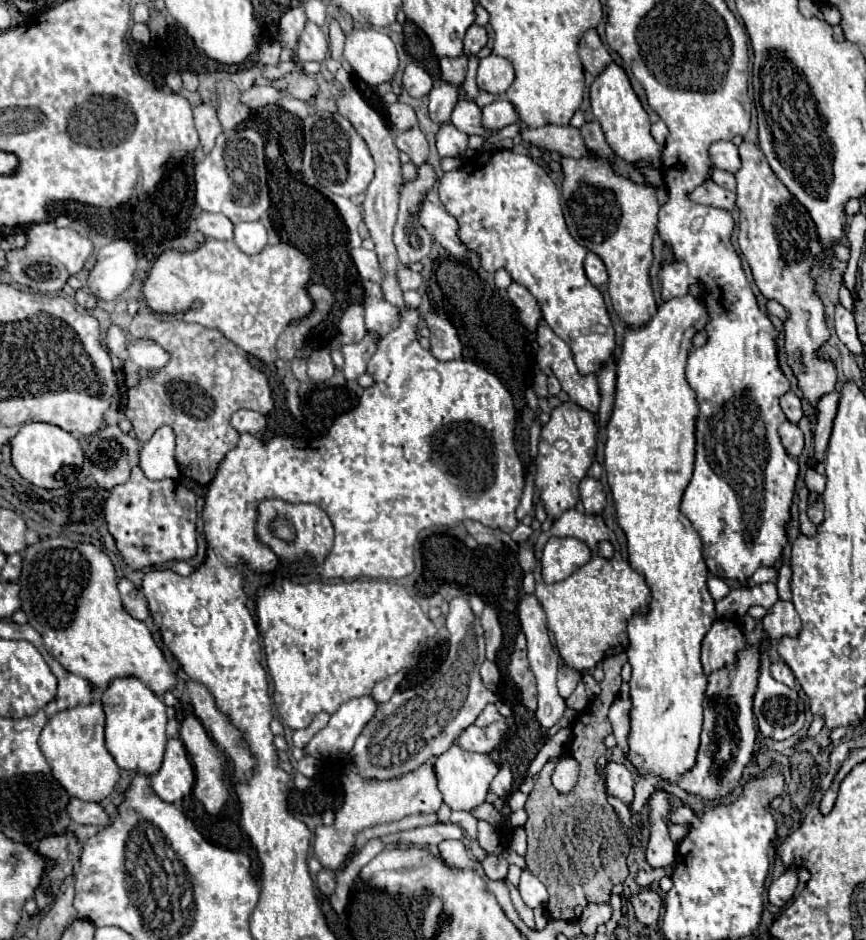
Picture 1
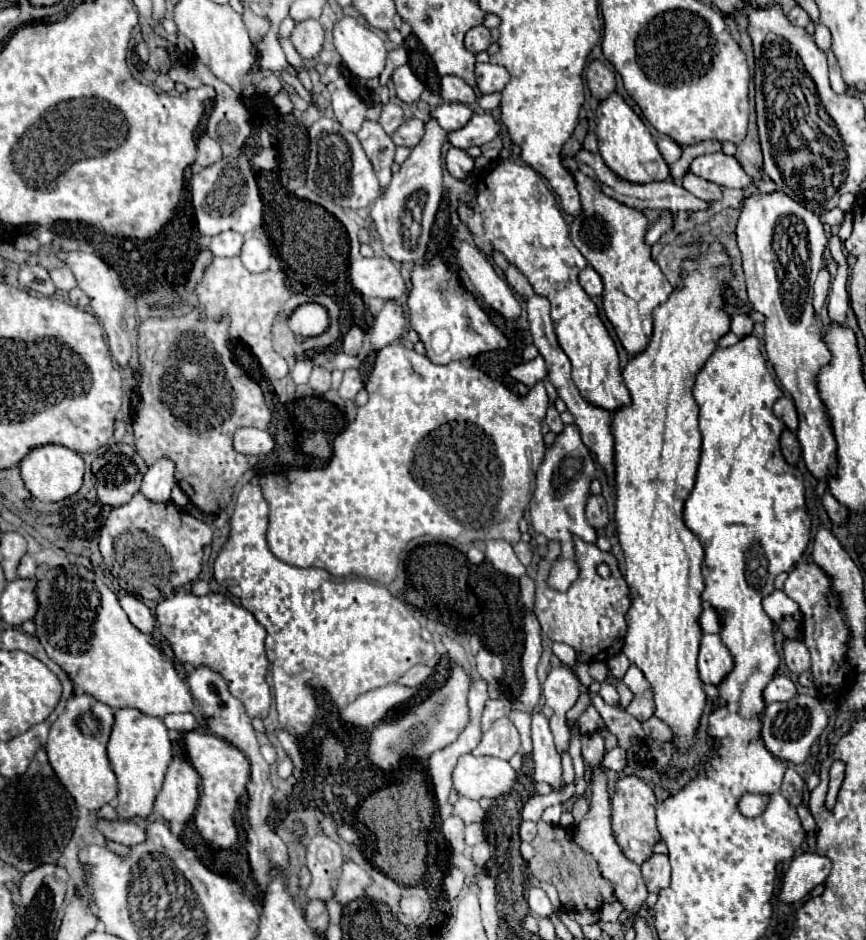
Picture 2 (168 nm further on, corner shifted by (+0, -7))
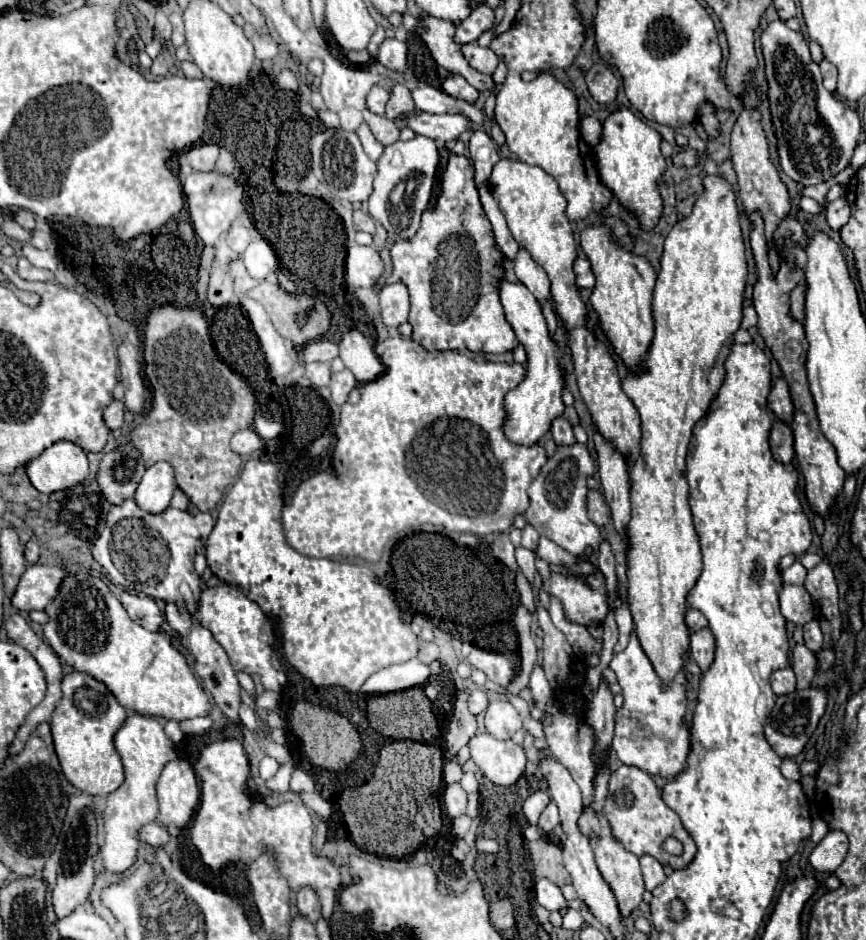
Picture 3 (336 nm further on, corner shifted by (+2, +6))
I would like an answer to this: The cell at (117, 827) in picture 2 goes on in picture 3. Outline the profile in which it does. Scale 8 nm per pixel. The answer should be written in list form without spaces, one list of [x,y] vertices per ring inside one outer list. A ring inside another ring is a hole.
[[[153,822],[153,824],[147,824],[141,830],[141,840],[151,844],[153,848],[163,848],[171,840],[171,836],[169,836],[169,832],[165,828],[161,828],[157,822]]]

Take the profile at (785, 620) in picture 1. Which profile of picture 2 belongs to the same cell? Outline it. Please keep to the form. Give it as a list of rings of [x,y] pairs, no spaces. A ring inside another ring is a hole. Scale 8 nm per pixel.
[[[785,637],[783,639],[783,657],[785,657],[785,663],[787,663],[787,667],[791,669],[793,675],[809,671],[809,665],[811,665],[809,651],[803,645],[801,639],[789,639],[789,637]]]

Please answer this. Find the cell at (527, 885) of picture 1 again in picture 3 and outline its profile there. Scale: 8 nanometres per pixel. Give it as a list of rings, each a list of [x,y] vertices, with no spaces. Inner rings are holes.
[[[541,878],[535,882],[535,896],[537,896],[537,902],[547,908],[549,912],[553,910],[563,910],[563,908],[572,908],[571,902],[567,902],[561,894],[561,888],[555,886],[553,882]]]

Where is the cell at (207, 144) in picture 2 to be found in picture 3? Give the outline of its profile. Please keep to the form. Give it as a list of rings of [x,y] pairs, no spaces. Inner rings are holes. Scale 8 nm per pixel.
[[[199,144],[187,152],[187,162],[195,172],[211,172],[219,156],[217,144]]]

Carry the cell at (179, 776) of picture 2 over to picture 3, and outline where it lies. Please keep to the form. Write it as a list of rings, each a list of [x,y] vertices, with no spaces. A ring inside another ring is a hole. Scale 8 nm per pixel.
[[[171,760],[157,782],[159,822],[185,828],[199,802],[199,786],[195,772],[187,760]]]

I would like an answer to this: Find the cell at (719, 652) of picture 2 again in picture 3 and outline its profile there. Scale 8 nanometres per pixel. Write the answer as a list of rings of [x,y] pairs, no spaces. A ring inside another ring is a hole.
[[[703,628],[703,630],[695,632],[691,636],[689,650],[691,650],[691,658],[699,664],[701,672],[707,672],[713,662],[713,656],[715,656],[715,638],[713,638],[711,630]]]

